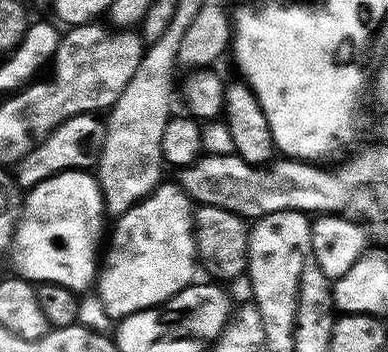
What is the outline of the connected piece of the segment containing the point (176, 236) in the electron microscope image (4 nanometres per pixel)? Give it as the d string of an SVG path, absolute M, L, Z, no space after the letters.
M177 185L155 187L139 203L132 204L117 216L115 223L118 224L115 225L114 236L110 239L110 252L107 255L105 252L96 276L96 292L98 291L98 299L102 302L103 309L111 315L111 320L117 321L137 311L156 307L164 300L171 299L180 289L189 287L195 278L196 252L192 200Z

